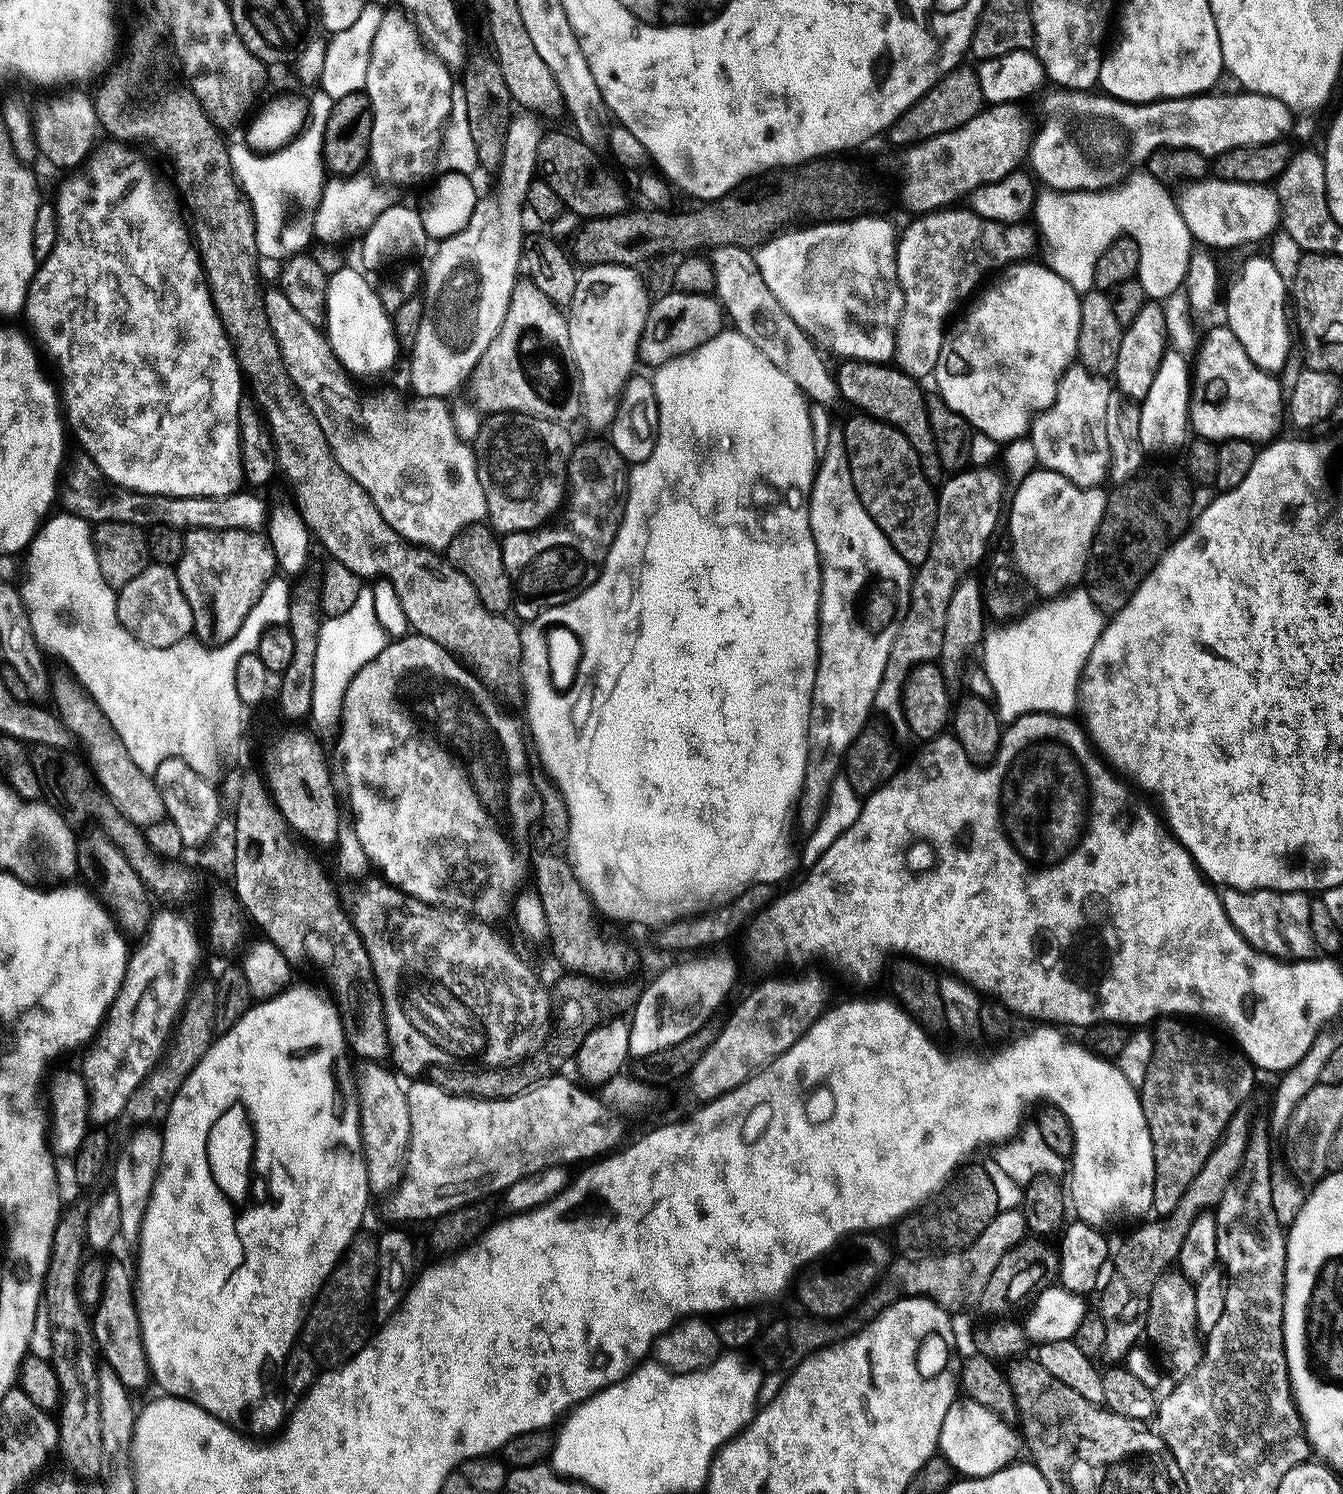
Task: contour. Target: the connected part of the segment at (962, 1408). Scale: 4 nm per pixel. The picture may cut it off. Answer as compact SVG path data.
M967 1398L953 1400L942 1422L939 1455L944 1455L949 1466L957 1468L959 1475L964 1478L989 1476L1009 1464L1017 1463L1022 1456L1022 1436L1013 1425L1012 1429L1004 1420L1007 1419L1001 1413L994 1408L987 1408L982 1402Z

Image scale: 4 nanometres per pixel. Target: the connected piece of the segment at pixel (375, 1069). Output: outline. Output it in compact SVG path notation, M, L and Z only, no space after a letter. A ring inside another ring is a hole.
M364 1062L355 1069L356 1109L360 1115L360 1145L364 1151L368 1186L373 1193L386 1192L404 1176L404 1161L410 1142L410 1106L405 1085L400 1085L401 1077L391 1067L380 1062Z

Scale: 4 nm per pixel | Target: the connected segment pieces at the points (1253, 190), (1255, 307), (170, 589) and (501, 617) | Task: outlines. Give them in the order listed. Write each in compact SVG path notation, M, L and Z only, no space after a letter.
M1205 178L1185 183L1185 188L1181 187L1178 192L1178 205L1185 219L1186 226L1189 227L1193 241L1200 240L1209 249L1212 248L1236 248L1239 244L1252 244L1255 240L1264 240L1272 231L1277 231L1280 224L1280 203L1275 191L1267 184L1240 184L1217 180L1215 178Z
M1256 256L1253 260L1248 260L1244 264L1244 269L1240 272L1240 277L1232 284L1232 289L1228 292L1228 320L1226 327L1232 331L1234 338L1242 342L1242 350L1250 354L1250 362L1254 366L1261 368L1263 372L1279 374L1283 370L1287 360L1288 351L1294 347L1294 336L1288 333L1290 328L1290 312L1284 309L1284 288L1286 292L1286 276L1279 272L1270 261L1264 256Z
M149 563L138 578L119 588L116 592L116 617L137 642L151 648L174 646L174 642L188 640L194 632L190 602L186 600L186 594L182 594L175 567L167 564Z
M404 540L394 548L394 552L378 552L378 578L388 580L394 586L398 594L398 600L402 602L402 610L406 610L408 627L417 636L425 636L438 646L442 646L447 652L459 658L471 671L475 672L480 683L496 697L497 701L505 705L524 703L524 683L520 677L520 659L525 641L520 641L520 632L507 619L504 614L497 614L486 610L466 574L458 571L439 551L431 548L421 548L419 544L412 544Z

